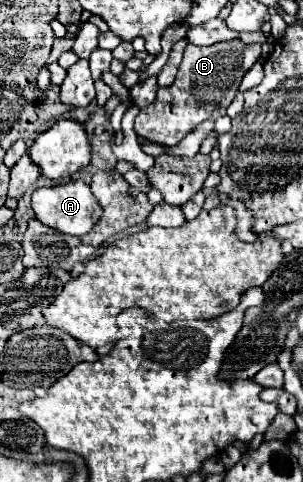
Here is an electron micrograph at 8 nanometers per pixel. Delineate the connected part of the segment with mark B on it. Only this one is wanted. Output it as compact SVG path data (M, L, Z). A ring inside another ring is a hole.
M242 40L218 42L214 46L186 46L176 80L170 86L160 86L156 100L140 110L134 130L150 142L174 146L200 122L208 120L216 108L228 108L234 100L244 74L260 58L260 44L244 44ZM226 84L226 86L220 86Z

